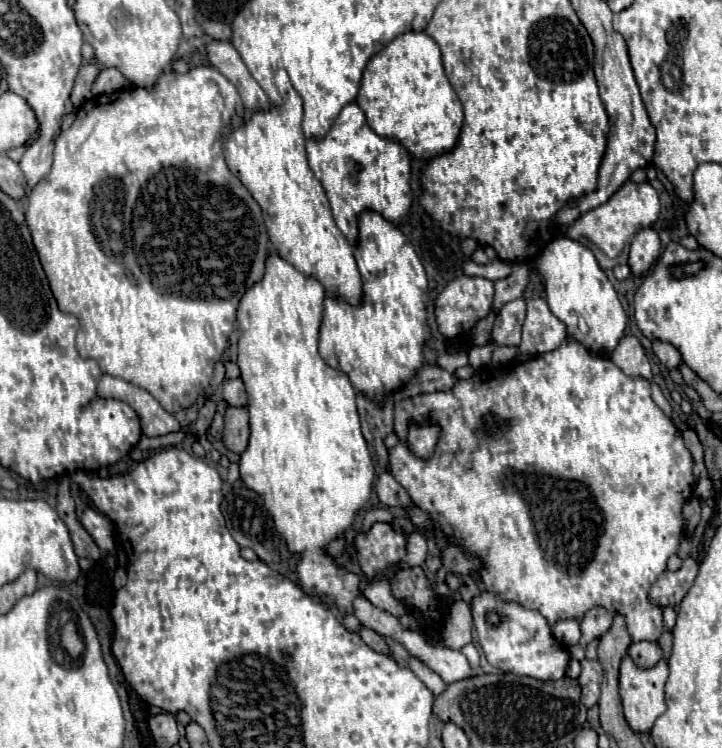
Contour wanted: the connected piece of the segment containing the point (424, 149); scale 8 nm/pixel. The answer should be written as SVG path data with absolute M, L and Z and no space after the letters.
M424 32L398 36L368 62L356 104L378 136L400 142L420 160L450 152L458 142L464 120L462 104L444 74L440 48Z

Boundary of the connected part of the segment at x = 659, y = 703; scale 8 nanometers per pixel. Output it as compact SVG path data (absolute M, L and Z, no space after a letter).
M626 654L620 664L620 696L624 704L624 716L634 732L646 732L652 728L656 718L664 712L664 684L668 680L668 662L662 658L652 668L640 668Z

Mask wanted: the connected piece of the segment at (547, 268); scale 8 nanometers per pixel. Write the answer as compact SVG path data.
M558 238L536 260L536 270L544 276L546 302L550 310L568 326L568 336L576 338L588 350L600 356L610 356L612 348L620 342L626 328L626 312L618 300L618 294L598 266L594 252L578 240Z

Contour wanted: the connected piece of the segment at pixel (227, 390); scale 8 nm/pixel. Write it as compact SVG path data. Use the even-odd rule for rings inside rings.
M242 378L224 380L224 392L222 392L222 396L224 396L224 400L226 400L230 406L246 406L248 396L246 396Z

